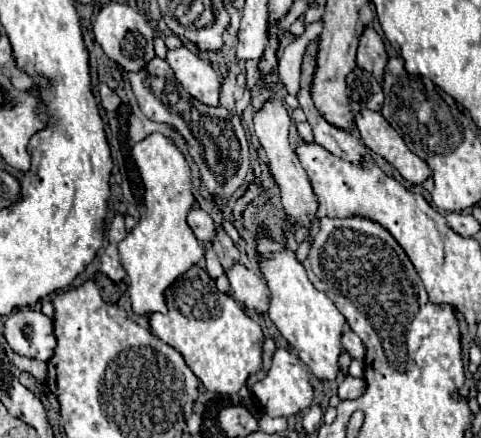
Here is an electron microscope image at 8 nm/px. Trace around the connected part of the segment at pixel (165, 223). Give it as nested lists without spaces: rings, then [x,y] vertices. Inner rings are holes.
[[[151,134],[133,146],[133,160],[145,186],[147,214],[145,220],[141,220],[125,240],[119,242],[119,256],[129,278],[131,310],[137,316],[145,316],[167,310],[165,290],[195,266],[205,250],[187,224],[187,212],[191,204],[195,204],[195,196],[191,192],[191,174],[183,154],[173,148],[165,136]]]

